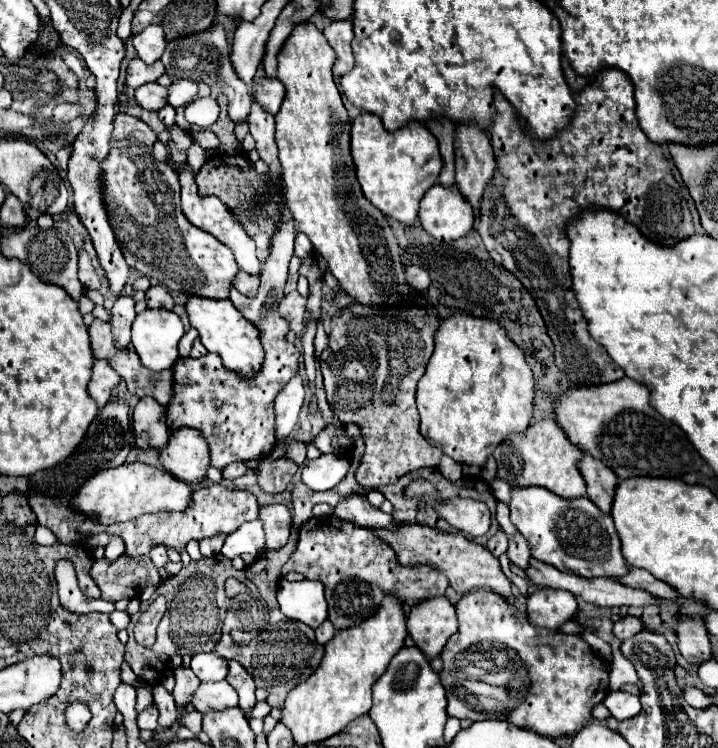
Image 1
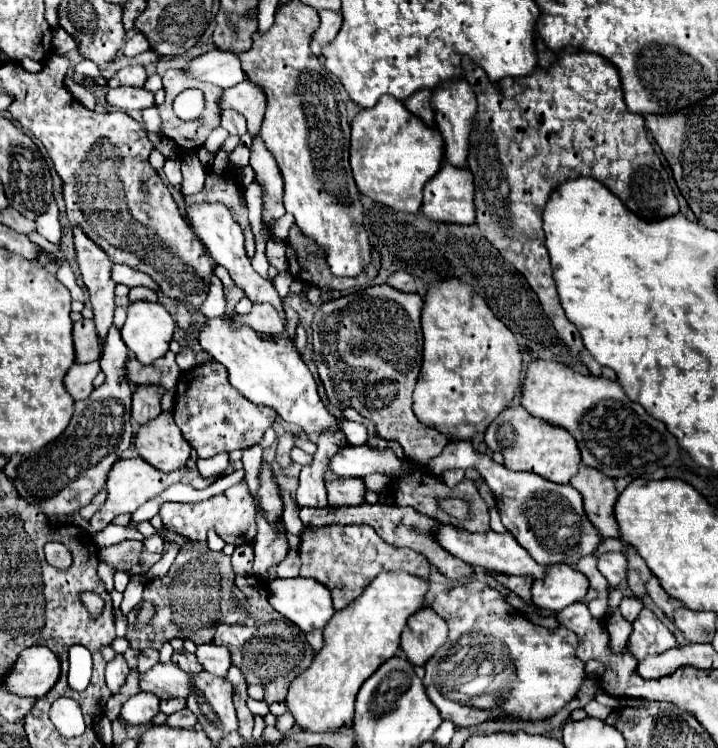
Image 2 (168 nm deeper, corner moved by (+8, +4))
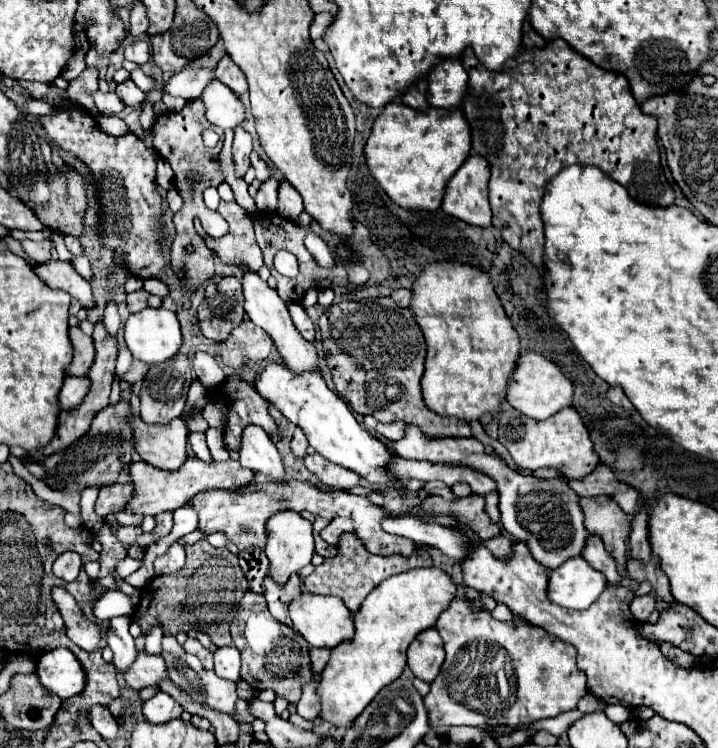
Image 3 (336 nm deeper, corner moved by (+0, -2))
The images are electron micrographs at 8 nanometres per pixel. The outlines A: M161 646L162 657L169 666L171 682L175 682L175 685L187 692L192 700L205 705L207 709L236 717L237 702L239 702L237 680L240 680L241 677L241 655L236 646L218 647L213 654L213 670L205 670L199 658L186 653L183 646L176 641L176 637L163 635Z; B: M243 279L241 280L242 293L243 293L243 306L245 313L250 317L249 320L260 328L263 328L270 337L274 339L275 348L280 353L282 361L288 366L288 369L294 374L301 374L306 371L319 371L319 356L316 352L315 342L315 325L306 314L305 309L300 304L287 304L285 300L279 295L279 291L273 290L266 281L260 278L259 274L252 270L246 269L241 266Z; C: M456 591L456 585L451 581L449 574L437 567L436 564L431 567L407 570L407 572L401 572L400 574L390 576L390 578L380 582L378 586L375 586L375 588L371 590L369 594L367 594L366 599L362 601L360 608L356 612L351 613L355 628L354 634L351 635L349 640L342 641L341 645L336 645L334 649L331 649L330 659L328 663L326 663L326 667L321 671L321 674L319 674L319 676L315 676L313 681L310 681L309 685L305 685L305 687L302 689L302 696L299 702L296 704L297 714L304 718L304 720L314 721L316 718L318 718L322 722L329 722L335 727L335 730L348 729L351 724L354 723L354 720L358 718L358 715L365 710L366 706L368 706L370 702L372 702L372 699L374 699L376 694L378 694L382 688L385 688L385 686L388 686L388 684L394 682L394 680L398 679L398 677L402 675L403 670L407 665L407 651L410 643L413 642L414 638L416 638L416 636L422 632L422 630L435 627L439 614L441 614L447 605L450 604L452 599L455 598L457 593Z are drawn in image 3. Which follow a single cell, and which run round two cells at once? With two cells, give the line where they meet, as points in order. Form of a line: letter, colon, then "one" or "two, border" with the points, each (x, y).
A: two, border (213, 670), (216, 674), (236, 682)
B: two, border (288, 304), (289, 314), (295, 328), (304, 338), (312, 343)
C: two, border (318, 676), (315, 687), (319, 705), (317, 717)

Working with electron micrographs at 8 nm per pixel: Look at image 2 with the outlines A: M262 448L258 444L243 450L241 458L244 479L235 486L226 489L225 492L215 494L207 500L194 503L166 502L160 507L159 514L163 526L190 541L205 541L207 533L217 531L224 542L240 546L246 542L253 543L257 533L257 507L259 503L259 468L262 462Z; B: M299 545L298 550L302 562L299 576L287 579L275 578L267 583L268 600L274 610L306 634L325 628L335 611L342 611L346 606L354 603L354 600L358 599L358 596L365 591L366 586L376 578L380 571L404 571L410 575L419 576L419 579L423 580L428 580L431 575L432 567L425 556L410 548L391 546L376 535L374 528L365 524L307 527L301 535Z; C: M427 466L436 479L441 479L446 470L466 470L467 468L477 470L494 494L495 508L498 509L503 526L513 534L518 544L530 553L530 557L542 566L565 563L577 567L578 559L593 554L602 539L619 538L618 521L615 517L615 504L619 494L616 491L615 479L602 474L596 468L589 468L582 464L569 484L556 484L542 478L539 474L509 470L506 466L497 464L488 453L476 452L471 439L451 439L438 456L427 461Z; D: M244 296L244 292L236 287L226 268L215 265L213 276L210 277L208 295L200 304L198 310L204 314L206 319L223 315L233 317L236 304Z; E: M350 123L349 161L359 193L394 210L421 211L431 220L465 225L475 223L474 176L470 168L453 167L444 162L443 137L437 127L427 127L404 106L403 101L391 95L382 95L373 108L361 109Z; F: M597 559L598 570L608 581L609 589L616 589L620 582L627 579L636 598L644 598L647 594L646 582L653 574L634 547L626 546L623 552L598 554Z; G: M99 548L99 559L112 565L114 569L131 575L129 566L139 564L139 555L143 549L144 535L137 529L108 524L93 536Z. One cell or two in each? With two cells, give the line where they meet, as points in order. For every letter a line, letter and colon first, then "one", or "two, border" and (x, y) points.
A: two, border (243, 480), (246, 482), (249, 492), (257, 504)
B: two, border (299, 576), (310, 577), (322, 583), (329, 590), (332, 606), (335, 610)
C: two, border (569, 484), (581, 496), (585, 516), (601, 539)
D: two, border (213, 275), (220, 280), (224, 292), (226, 303), (223, 311), (224, 314)
E: two, border (444, 162), (422, 188), (421, 210)
F: two, border (622, 553), (625, 555), (627, 578)
G: two, border (142, 542), (126, 538), (108, 547), (104, 546), (99, 549)

